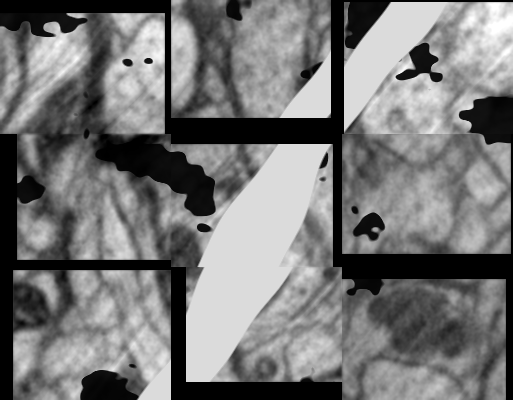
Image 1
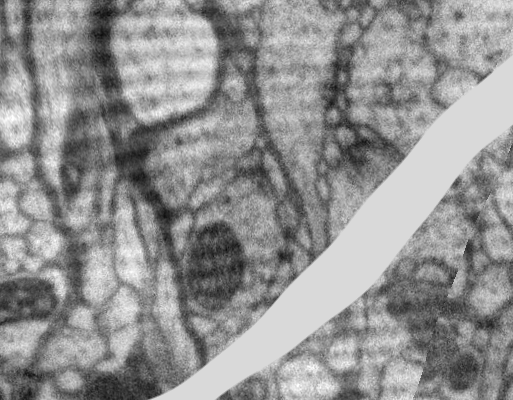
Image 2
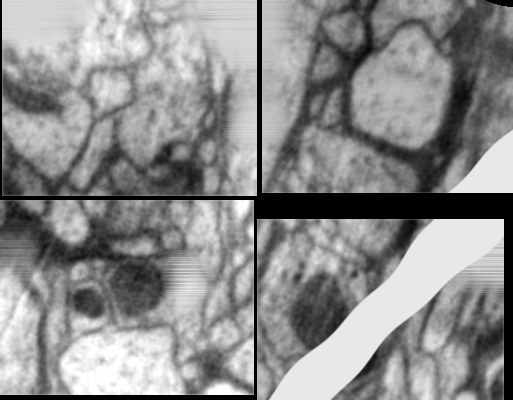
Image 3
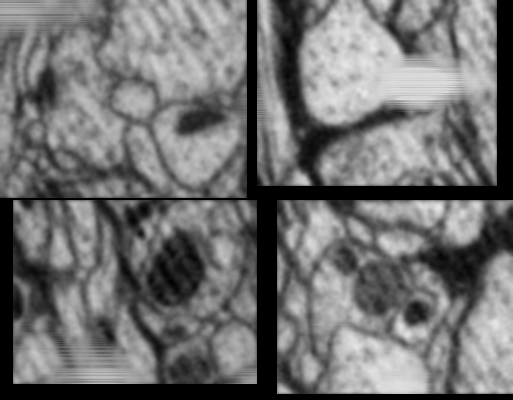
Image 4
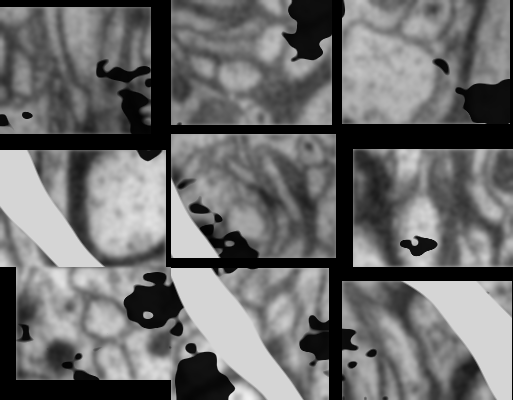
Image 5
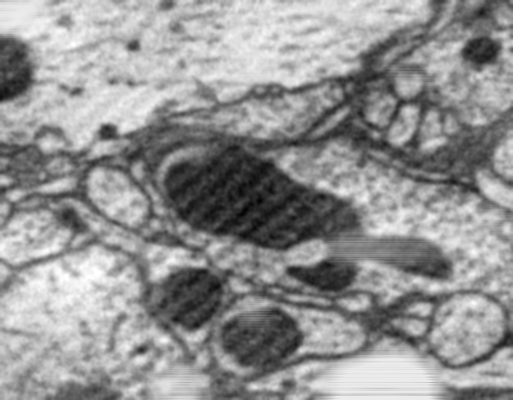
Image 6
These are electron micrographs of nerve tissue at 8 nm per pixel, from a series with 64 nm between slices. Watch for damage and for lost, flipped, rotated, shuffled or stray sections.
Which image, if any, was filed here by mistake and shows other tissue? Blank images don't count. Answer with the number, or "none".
6

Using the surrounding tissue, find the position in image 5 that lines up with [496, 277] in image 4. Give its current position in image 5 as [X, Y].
[326, 115]

